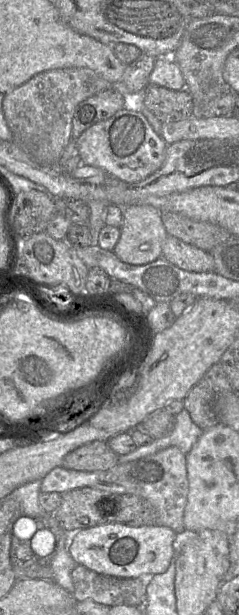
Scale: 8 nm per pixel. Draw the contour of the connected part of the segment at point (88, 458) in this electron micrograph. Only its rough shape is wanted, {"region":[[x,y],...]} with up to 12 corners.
{"region":[[107,441],[69,452],[62,466],[78,471],[107,470],[118,454]]}

